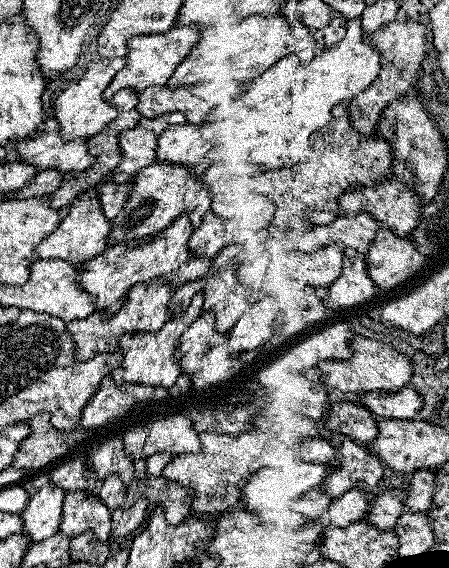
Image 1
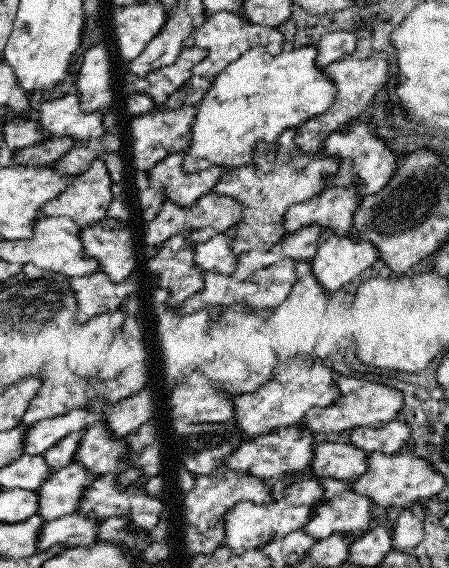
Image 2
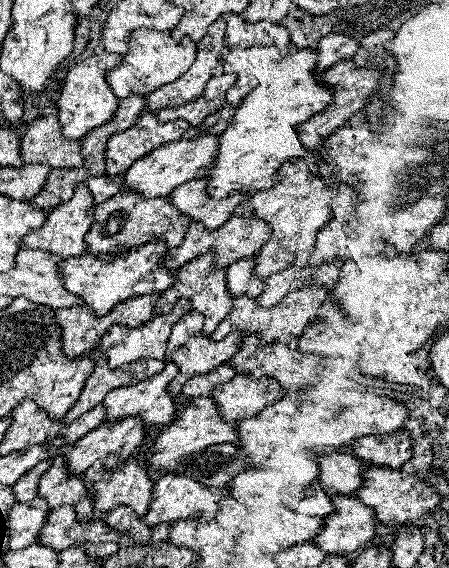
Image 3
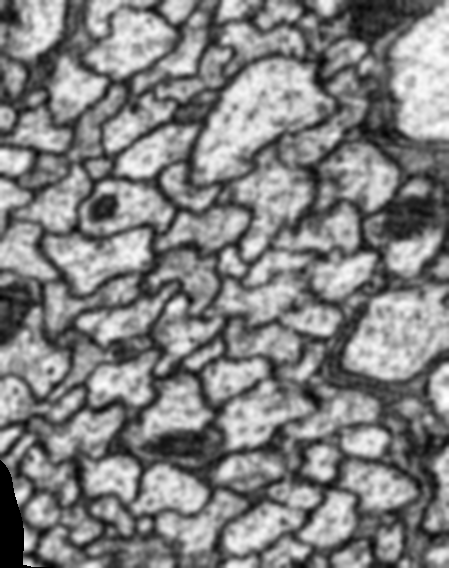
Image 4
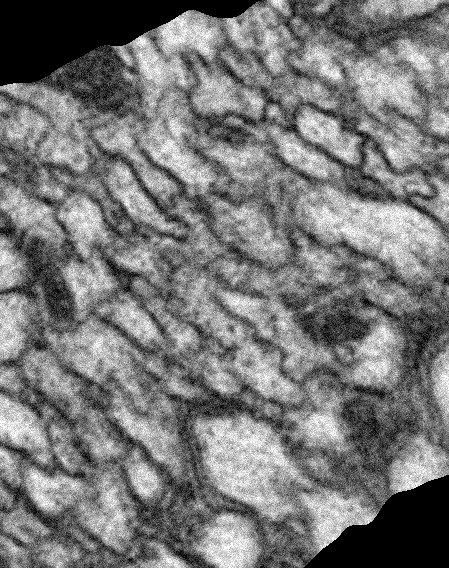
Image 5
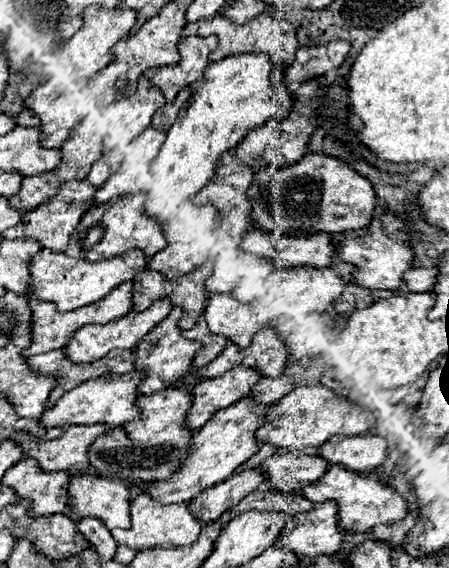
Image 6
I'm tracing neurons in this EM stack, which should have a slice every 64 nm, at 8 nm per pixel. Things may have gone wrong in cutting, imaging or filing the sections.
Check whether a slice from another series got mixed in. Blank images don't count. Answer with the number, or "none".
none

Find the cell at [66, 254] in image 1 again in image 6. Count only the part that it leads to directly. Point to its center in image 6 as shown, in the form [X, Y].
[54, 223]

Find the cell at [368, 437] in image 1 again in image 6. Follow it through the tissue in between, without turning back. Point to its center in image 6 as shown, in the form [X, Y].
[291, 472]

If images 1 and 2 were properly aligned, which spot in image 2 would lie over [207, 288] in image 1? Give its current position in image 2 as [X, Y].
[169, 264]

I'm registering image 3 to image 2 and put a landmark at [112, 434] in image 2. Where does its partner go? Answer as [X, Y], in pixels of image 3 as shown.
[82, 462]

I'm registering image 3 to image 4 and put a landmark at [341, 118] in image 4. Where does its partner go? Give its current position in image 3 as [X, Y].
[326, 114]

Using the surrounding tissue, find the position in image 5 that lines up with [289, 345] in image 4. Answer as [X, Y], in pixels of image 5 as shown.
[196, 364]

